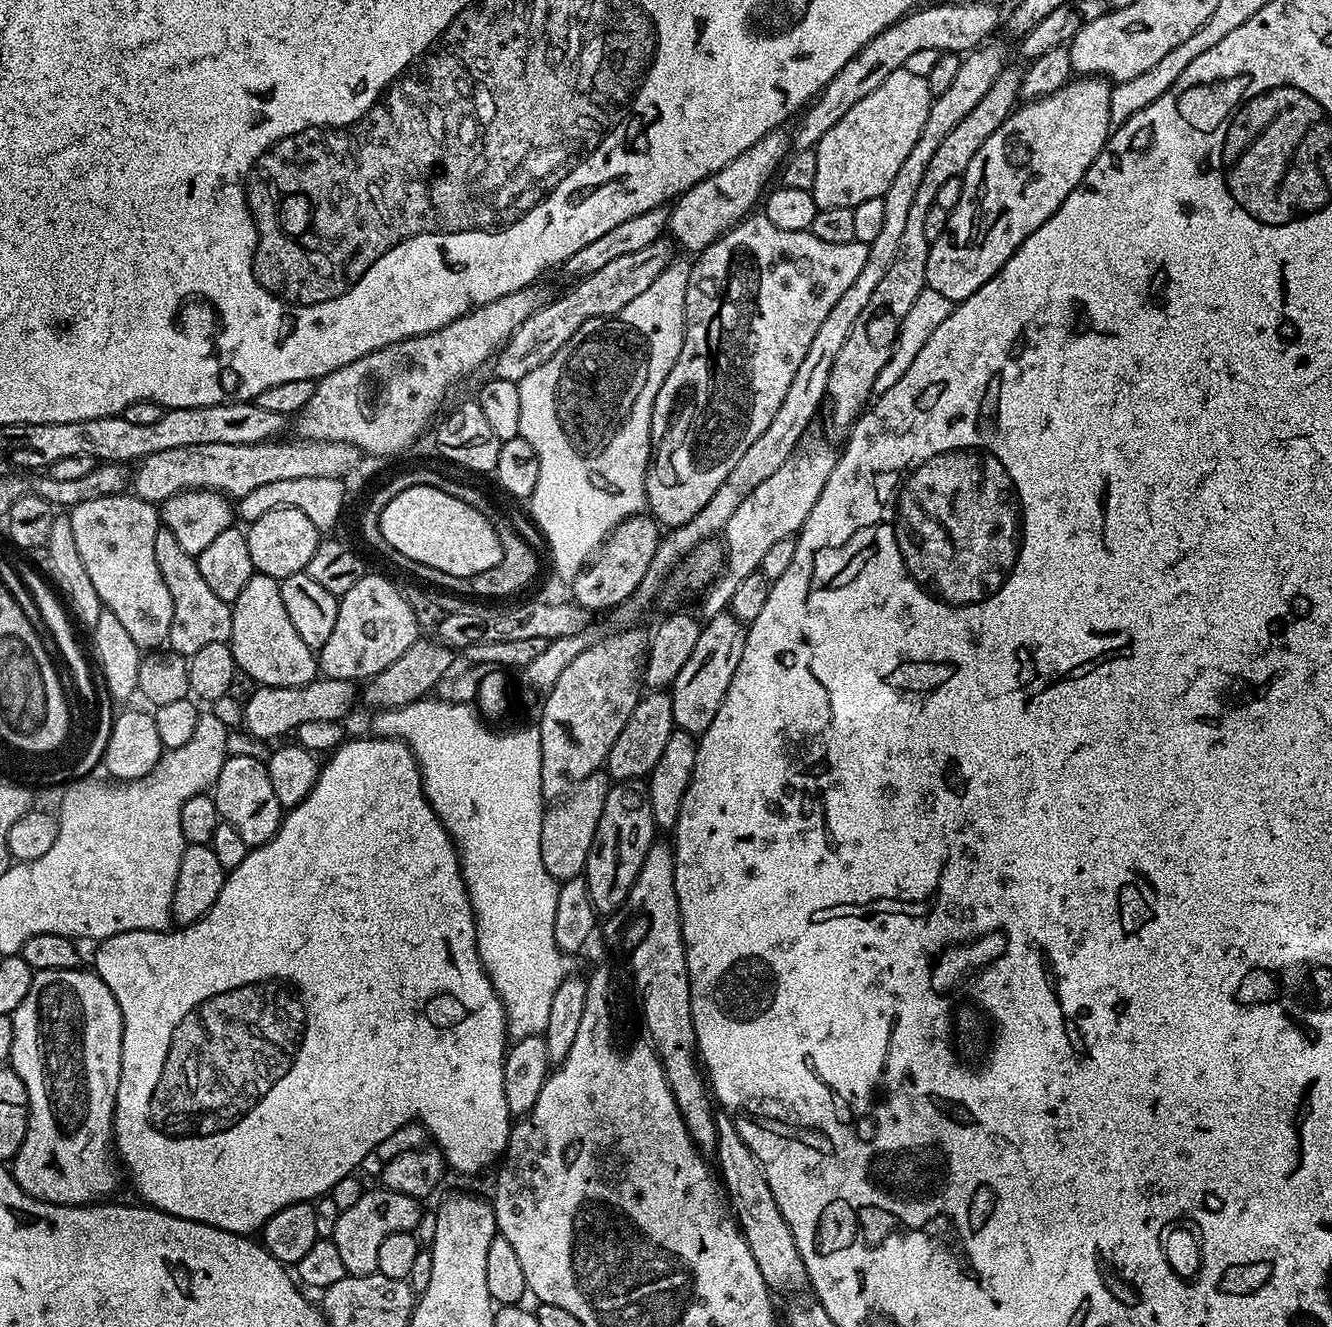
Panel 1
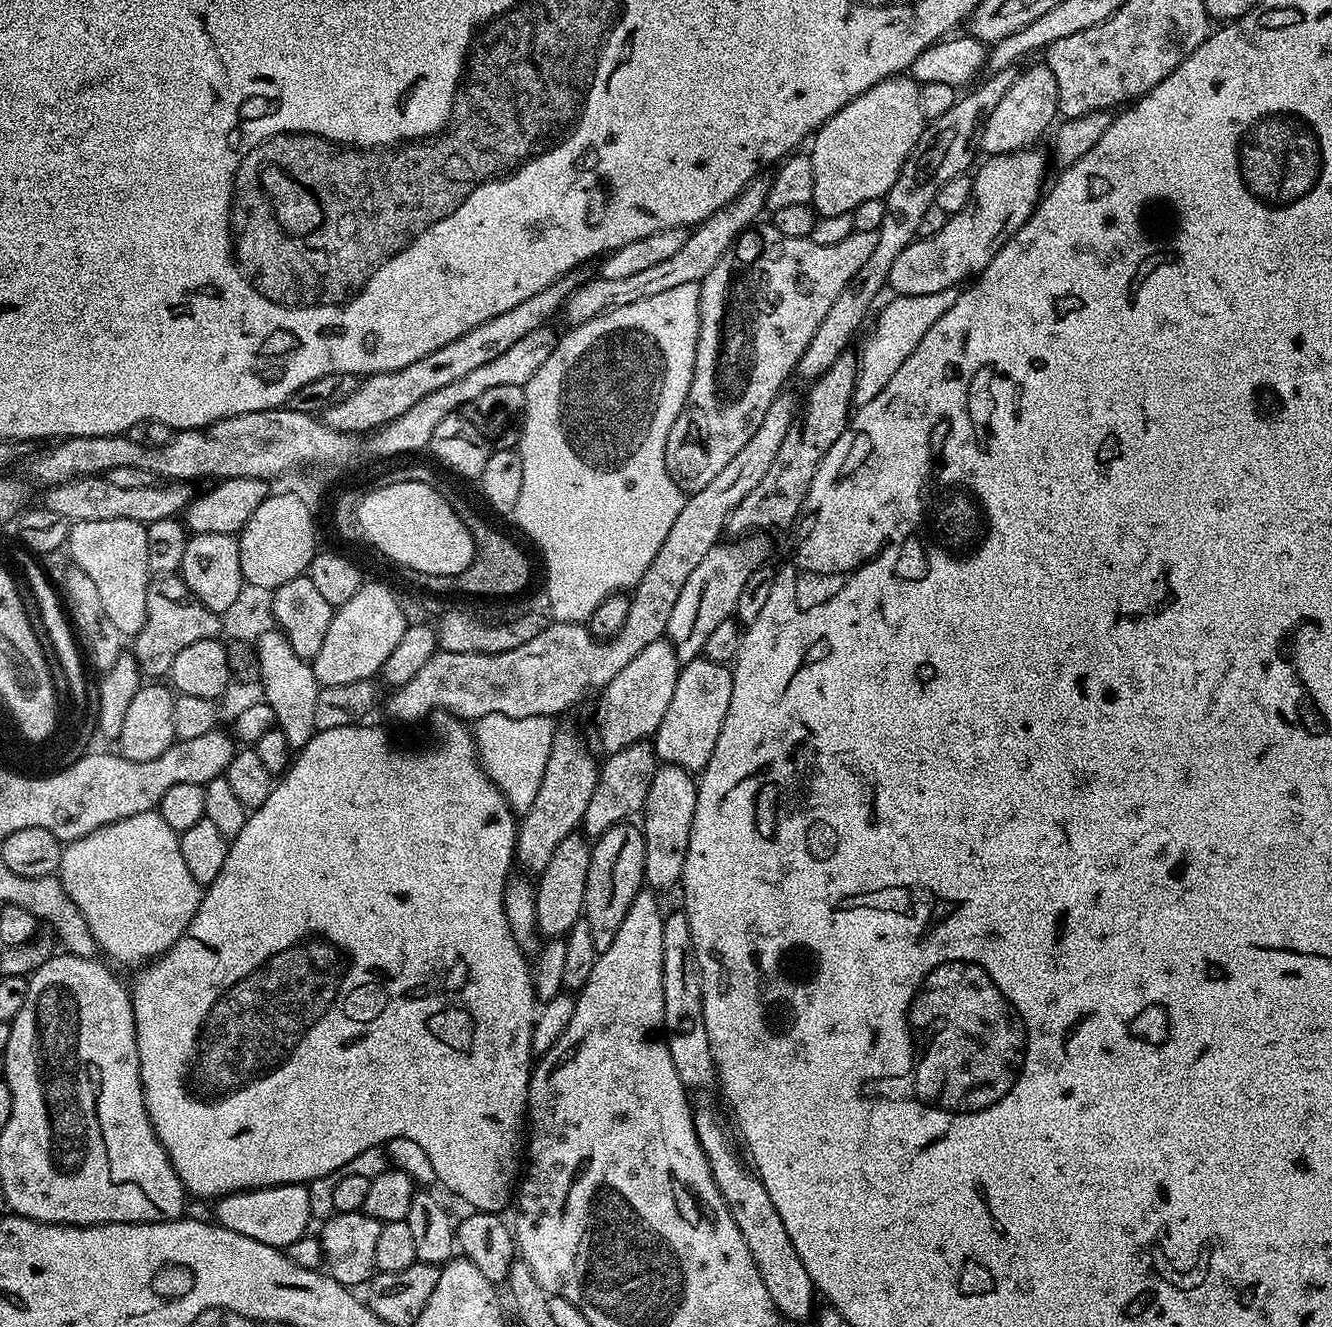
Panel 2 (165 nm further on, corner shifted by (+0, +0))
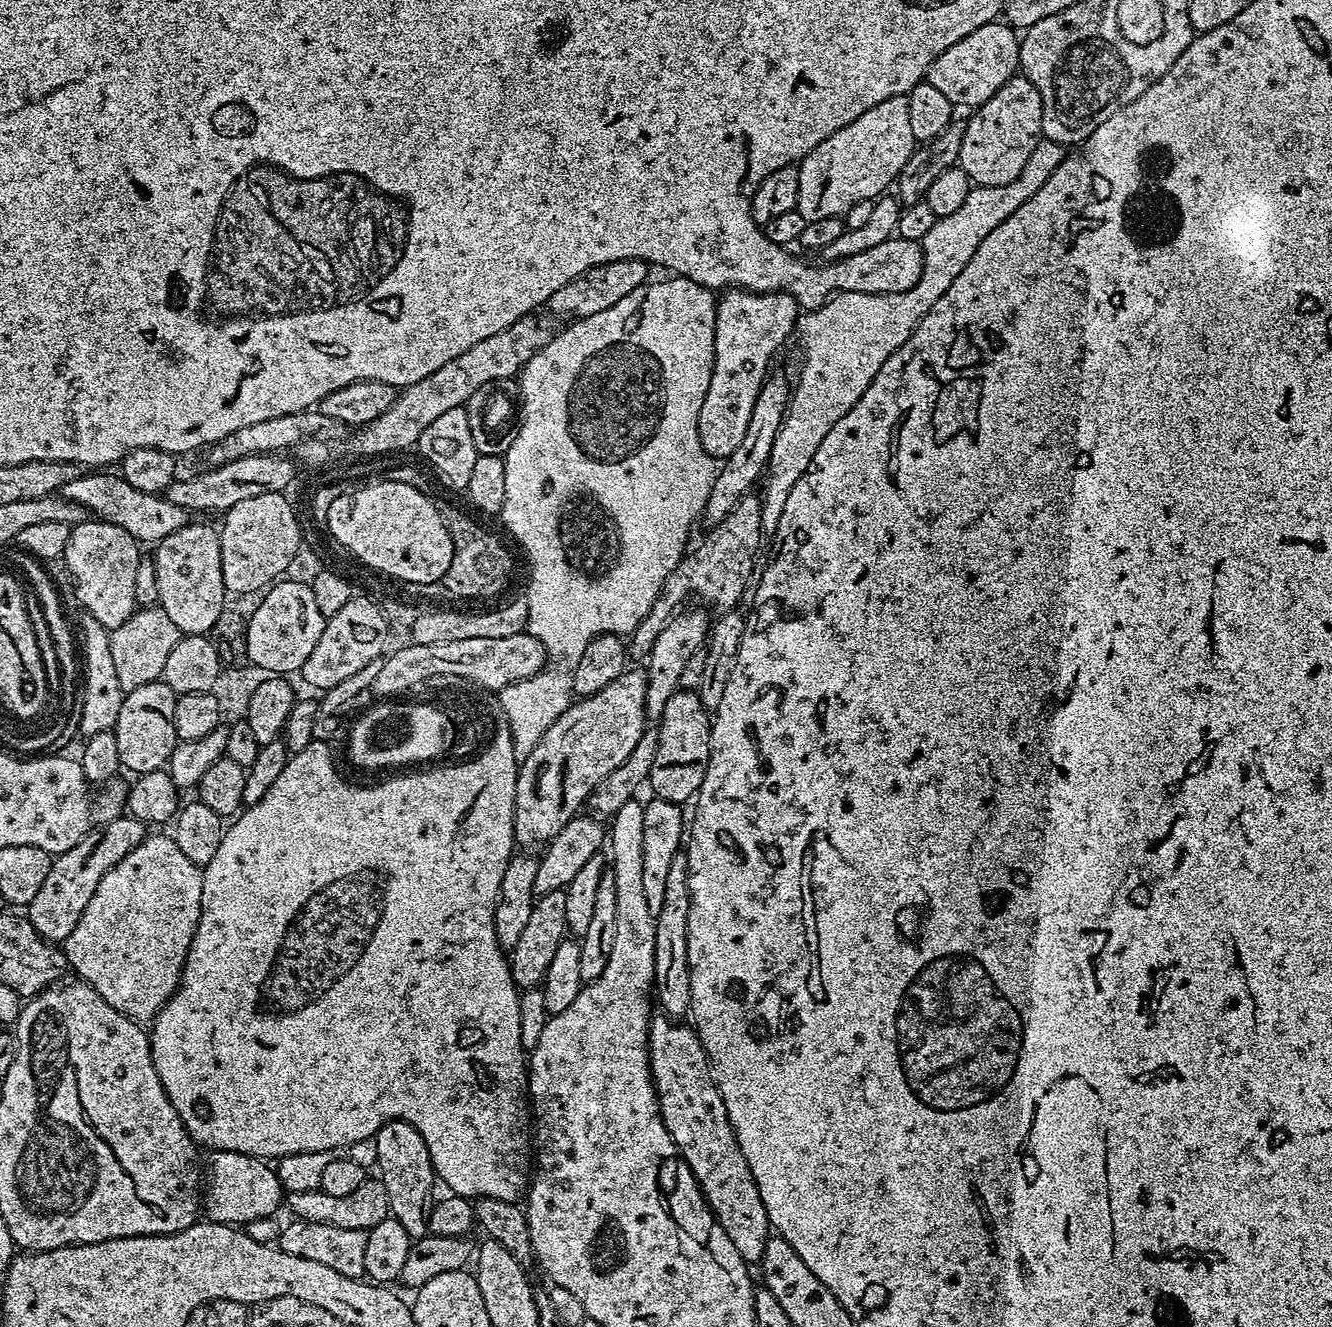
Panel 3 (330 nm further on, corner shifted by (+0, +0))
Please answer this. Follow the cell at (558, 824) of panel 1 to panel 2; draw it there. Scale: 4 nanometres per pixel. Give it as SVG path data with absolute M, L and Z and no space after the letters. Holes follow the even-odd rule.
M573 834L562 838L550 860L538 874L540 881L535 881L536 894L536 932L544 938L560 938L575 926L581 919L586 894L586 874L590 870L592 849L583 835Z

